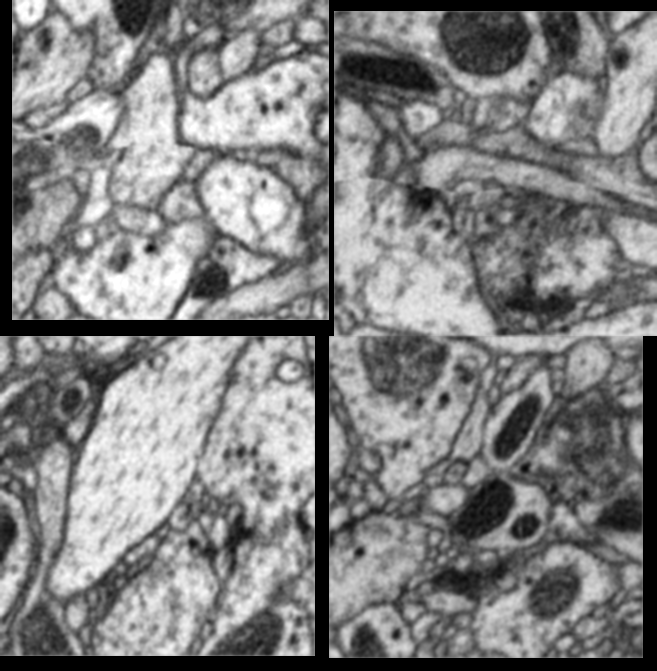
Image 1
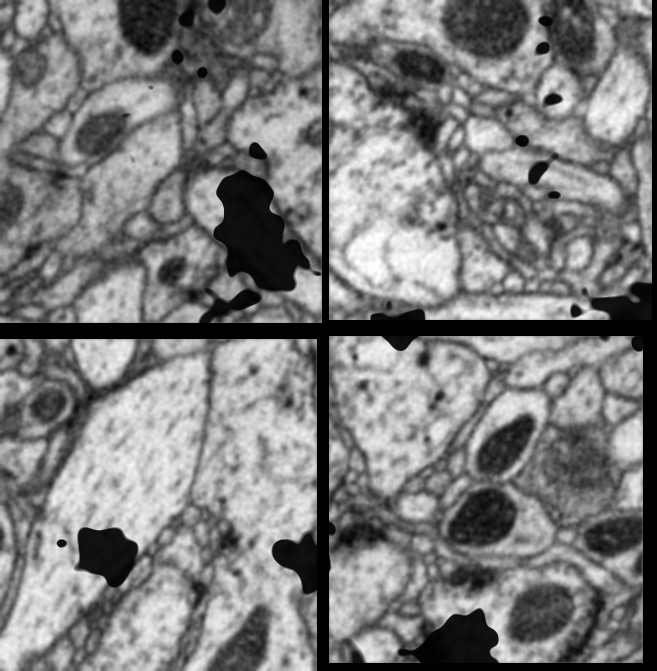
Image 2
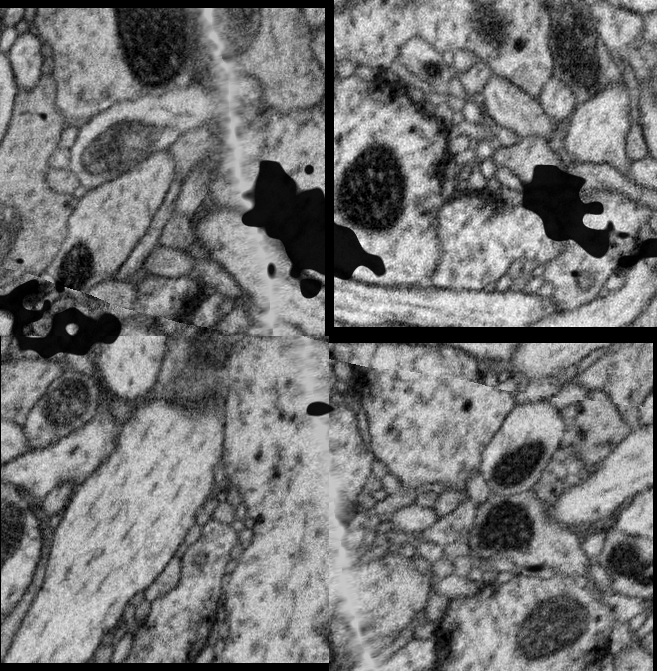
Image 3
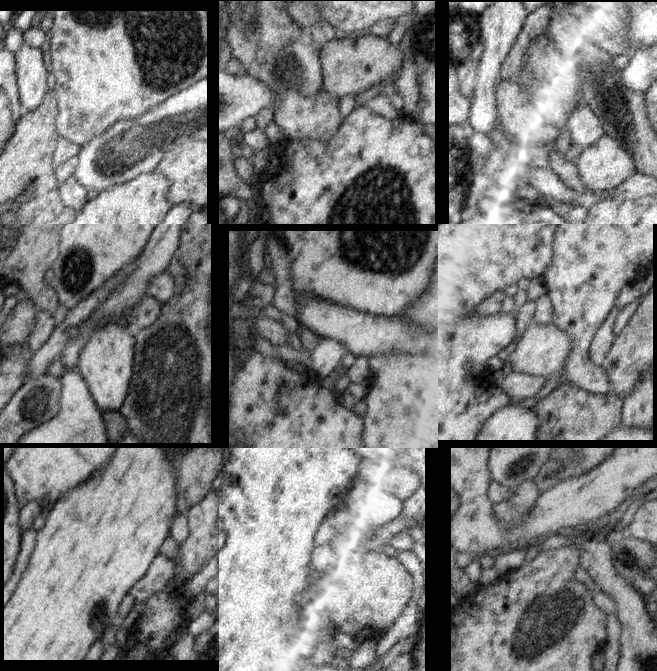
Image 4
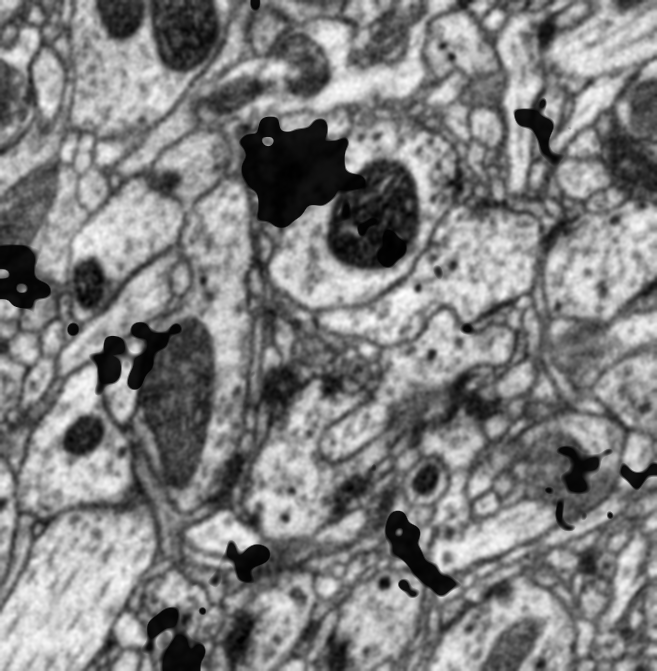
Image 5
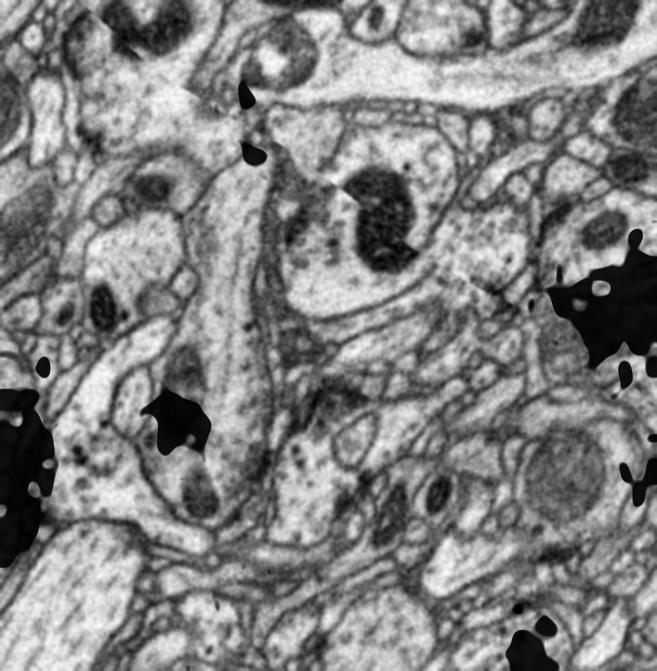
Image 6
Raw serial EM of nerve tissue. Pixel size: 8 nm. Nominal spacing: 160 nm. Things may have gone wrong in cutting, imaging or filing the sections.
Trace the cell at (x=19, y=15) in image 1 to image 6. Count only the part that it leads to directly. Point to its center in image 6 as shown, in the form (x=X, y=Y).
(x=46, y=94)

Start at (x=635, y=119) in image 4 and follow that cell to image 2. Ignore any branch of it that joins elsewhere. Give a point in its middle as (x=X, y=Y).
(x=583, y=40)

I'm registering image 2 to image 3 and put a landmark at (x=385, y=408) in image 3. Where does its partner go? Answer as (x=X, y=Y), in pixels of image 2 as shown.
(x=363, y=398)

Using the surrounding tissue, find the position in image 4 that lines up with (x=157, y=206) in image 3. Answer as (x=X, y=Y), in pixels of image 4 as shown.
(x=158, y=210)

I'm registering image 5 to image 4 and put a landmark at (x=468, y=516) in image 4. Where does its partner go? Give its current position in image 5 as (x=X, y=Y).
(x=453, y=522)

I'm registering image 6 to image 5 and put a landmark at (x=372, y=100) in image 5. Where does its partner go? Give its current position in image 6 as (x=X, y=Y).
(x=360, y=93)

